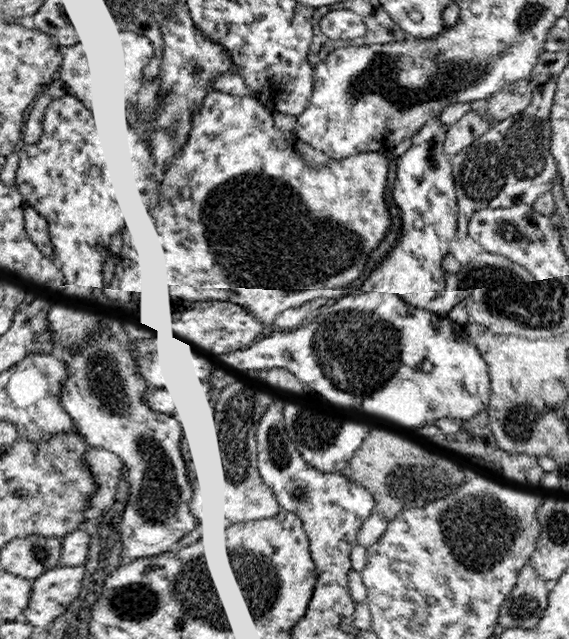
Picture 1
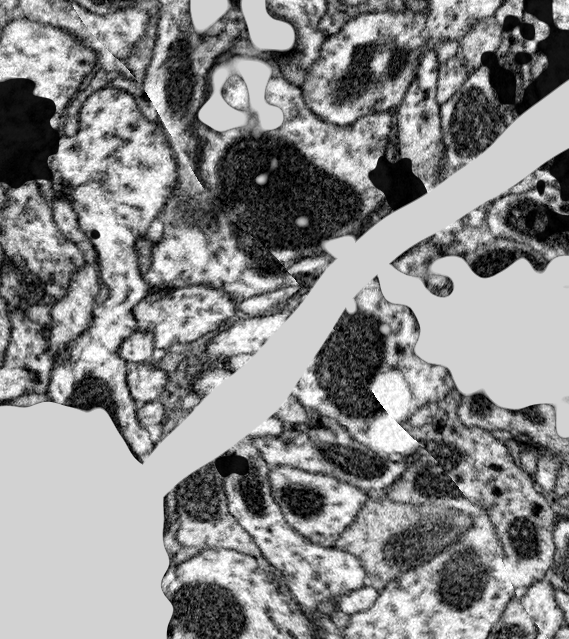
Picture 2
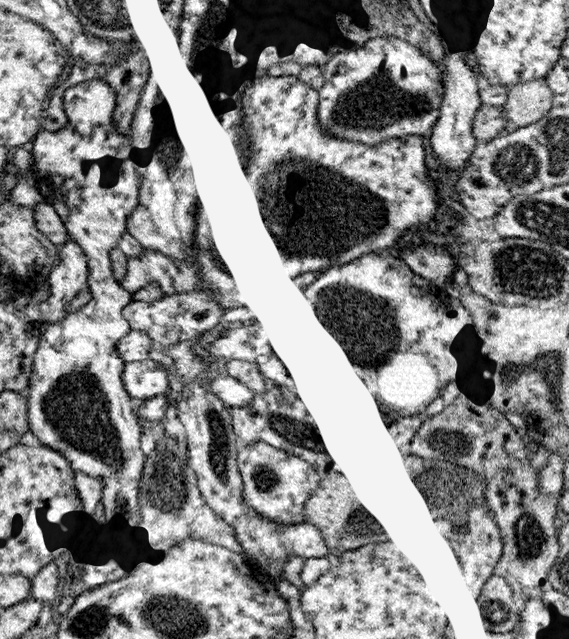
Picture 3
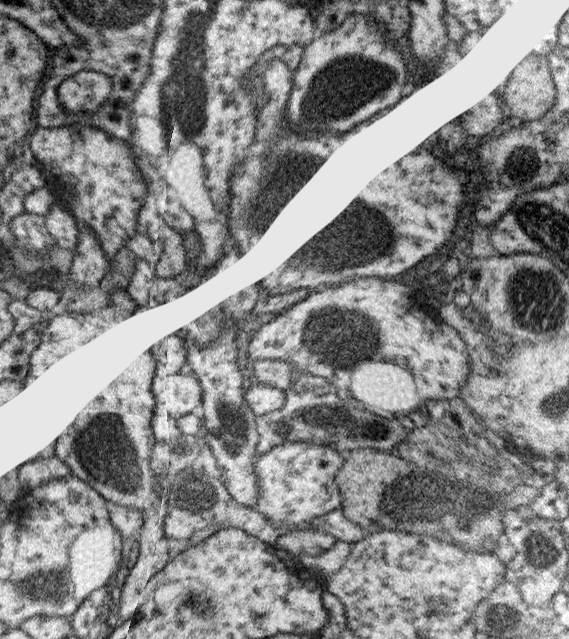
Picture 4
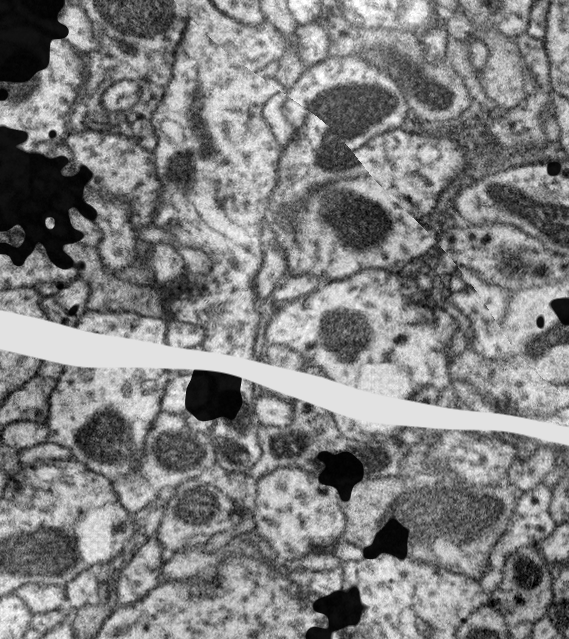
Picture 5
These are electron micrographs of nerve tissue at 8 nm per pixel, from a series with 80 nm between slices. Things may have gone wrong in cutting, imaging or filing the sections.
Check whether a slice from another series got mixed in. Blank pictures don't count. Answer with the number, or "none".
none

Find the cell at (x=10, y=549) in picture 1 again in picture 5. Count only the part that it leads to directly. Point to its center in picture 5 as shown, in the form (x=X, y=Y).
(x=41, y=598)

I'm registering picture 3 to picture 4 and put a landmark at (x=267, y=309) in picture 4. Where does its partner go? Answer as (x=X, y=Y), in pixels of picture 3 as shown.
(x=242, y=314)

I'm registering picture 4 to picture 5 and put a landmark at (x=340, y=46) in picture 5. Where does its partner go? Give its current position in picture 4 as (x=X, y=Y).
(x=336, y=24)

